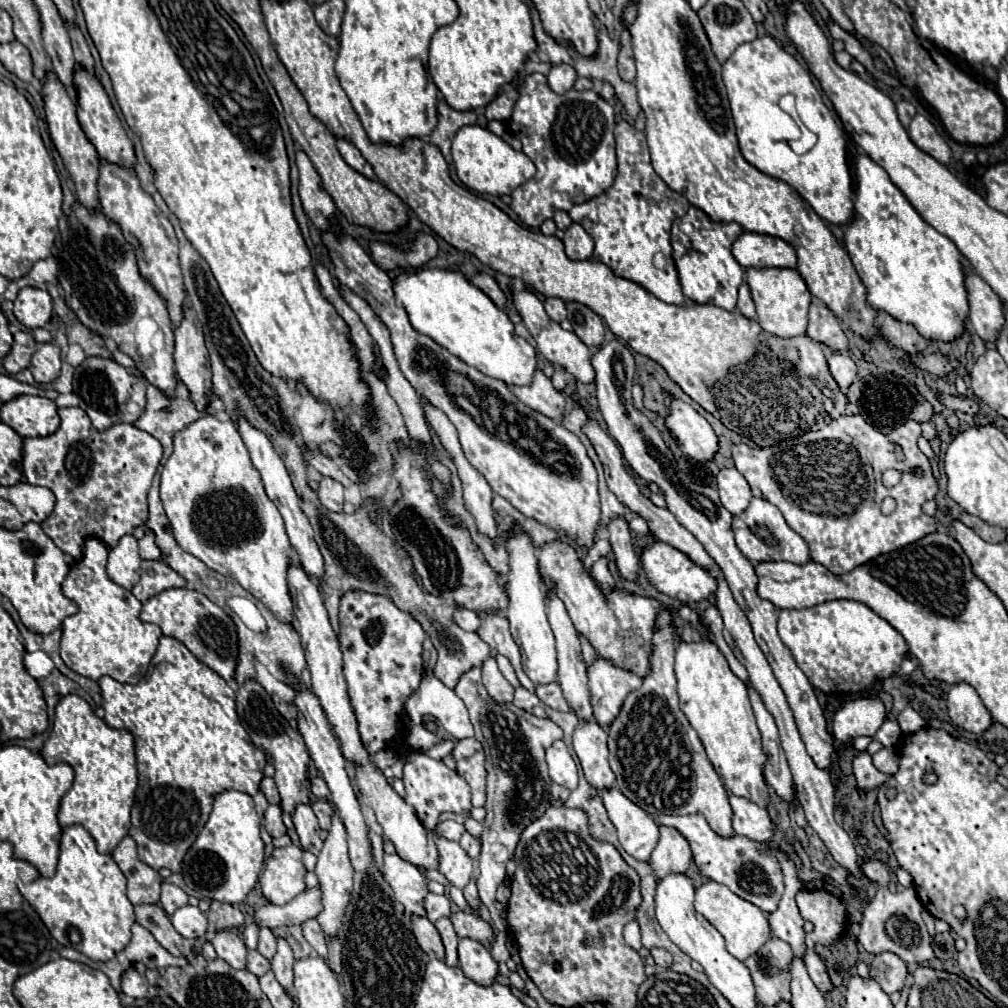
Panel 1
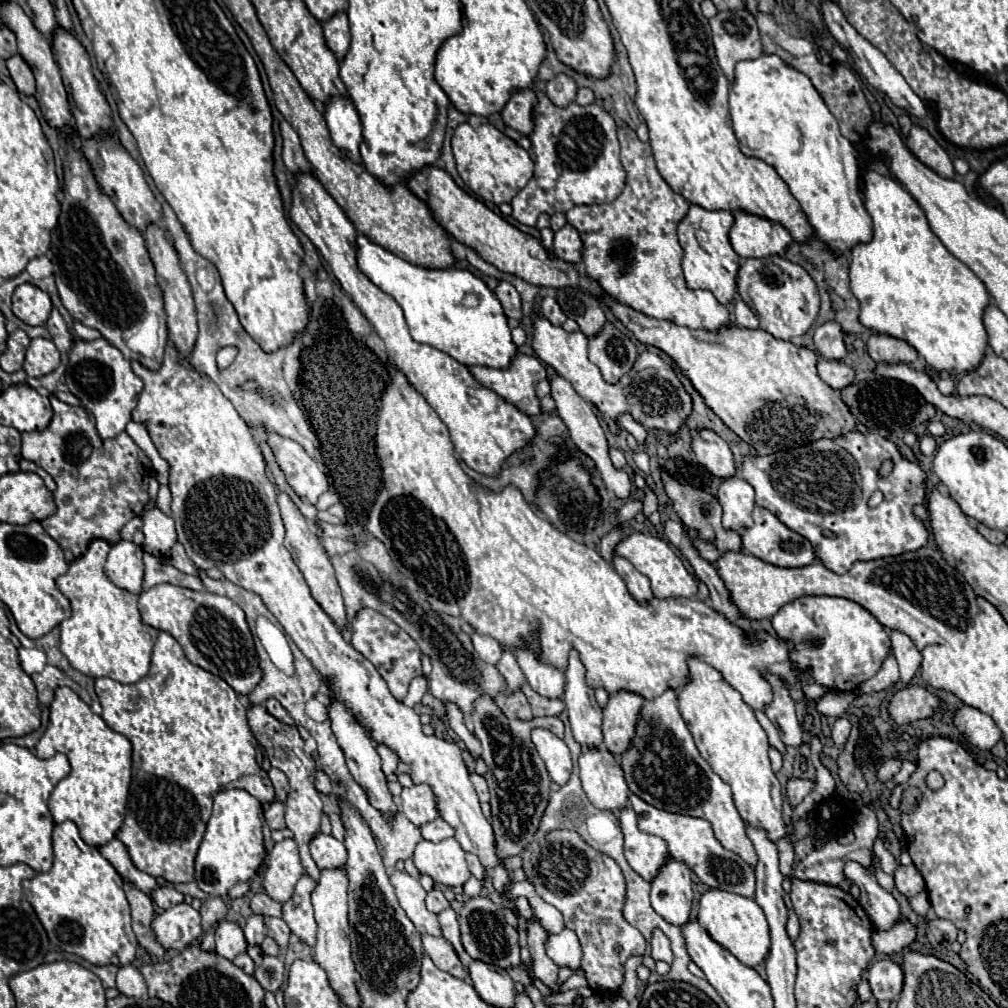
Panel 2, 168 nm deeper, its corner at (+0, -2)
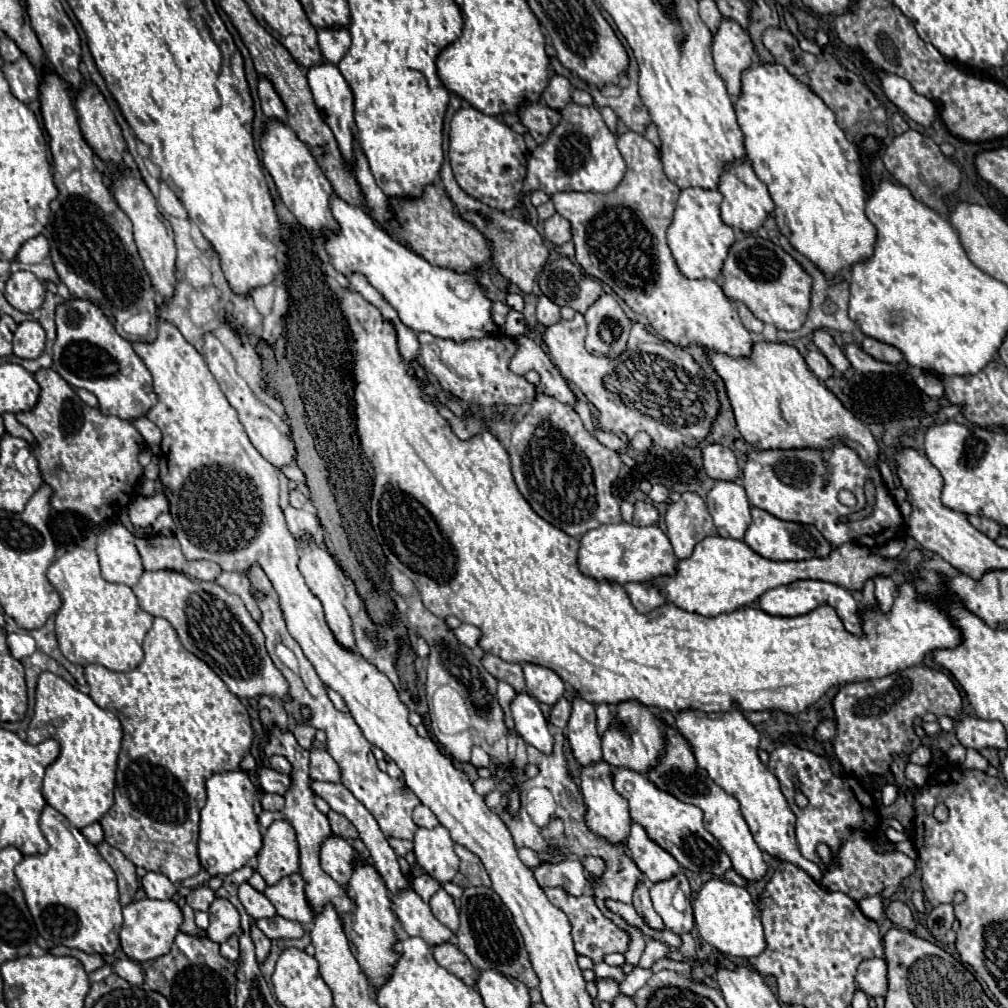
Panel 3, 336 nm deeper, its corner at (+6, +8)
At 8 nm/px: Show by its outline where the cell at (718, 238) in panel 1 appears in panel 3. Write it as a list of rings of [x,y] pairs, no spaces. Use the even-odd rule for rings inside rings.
[[[702,188],[682,190],[676,202],[674,218],[668,228],[668,246],[672,250],[678,270],[682,272],[682,276],[690,280],[700,278],[716,280],[722,272],[722,264],[728,256],[728,250],[736,240],[734,230],[726,226],[720,218],[720,202],[722,194],[718,190],[702,190]]]

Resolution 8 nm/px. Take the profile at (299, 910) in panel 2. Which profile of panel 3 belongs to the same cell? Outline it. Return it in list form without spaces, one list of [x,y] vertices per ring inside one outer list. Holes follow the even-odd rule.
[[[290,874],[282,878],[278,884],[268,886],[264,894],[282,918],[300,922],[302,926],[312,924],[314,910],[306,898],[306,882],[300,874]]]

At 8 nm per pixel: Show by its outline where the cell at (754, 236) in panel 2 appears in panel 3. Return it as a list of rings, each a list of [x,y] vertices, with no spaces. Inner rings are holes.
[[[736,162],[736,164],[728,166],[720,178],[718,190],[724,196],[722,210],[720,210],[722,220],[732,228],[742,230],[744,234],[750,234],[750,232],[762,228],[766,218],[774,212],[774,202],[766,190],[766,186],[758,180],[758,176],[754,174],[754,170],[748,162]]]

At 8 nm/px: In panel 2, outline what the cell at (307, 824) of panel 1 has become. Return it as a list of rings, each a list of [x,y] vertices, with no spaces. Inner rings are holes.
[[[318,834],[310,842],[310,852],[320,870],[336,870],[346,866],[346,848],[334,836]]]

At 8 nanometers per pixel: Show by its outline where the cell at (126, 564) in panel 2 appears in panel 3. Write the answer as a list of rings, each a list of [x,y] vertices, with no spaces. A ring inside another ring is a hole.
[[[114,524],[98,536],[96,552],[100,552],[104,580],[126,586],[134,586],[140,580],[144,572],[142,560],[134,546],[134,536],[122,524]]]

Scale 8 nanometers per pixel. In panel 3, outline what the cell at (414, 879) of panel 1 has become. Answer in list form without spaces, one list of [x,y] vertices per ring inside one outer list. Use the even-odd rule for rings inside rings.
[[[406,886],[392,894],[392,908],[400,918],[404,930],[410,936],[422,938],[428,946],[436,946],[448,942],[452,932],[434,918],[430,906],[414,892],[412,886]]]

